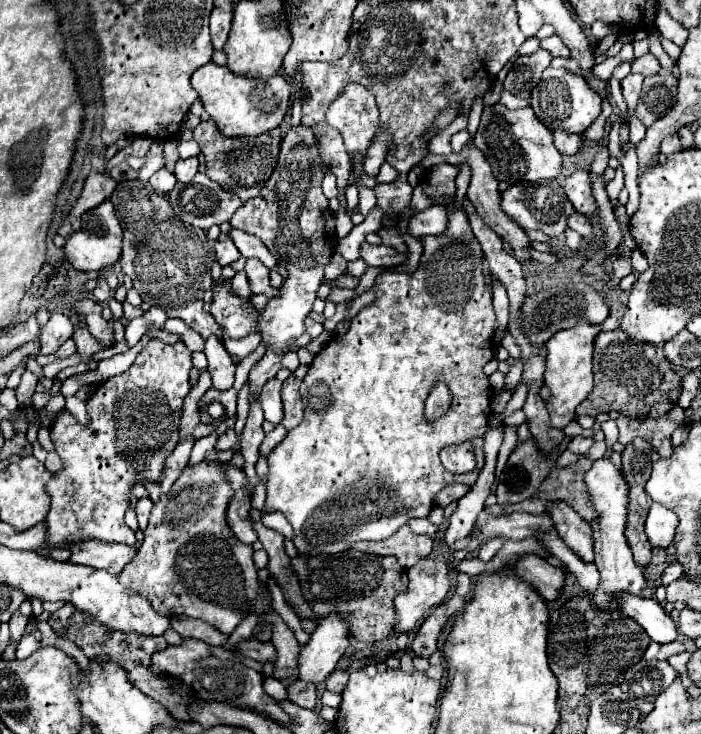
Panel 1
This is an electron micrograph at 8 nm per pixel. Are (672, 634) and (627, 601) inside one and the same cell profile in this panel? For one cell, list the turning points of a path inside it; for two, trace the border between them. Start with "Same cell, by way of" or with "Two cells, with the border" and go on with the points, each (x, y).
Same cell, by way of (650, 618)

